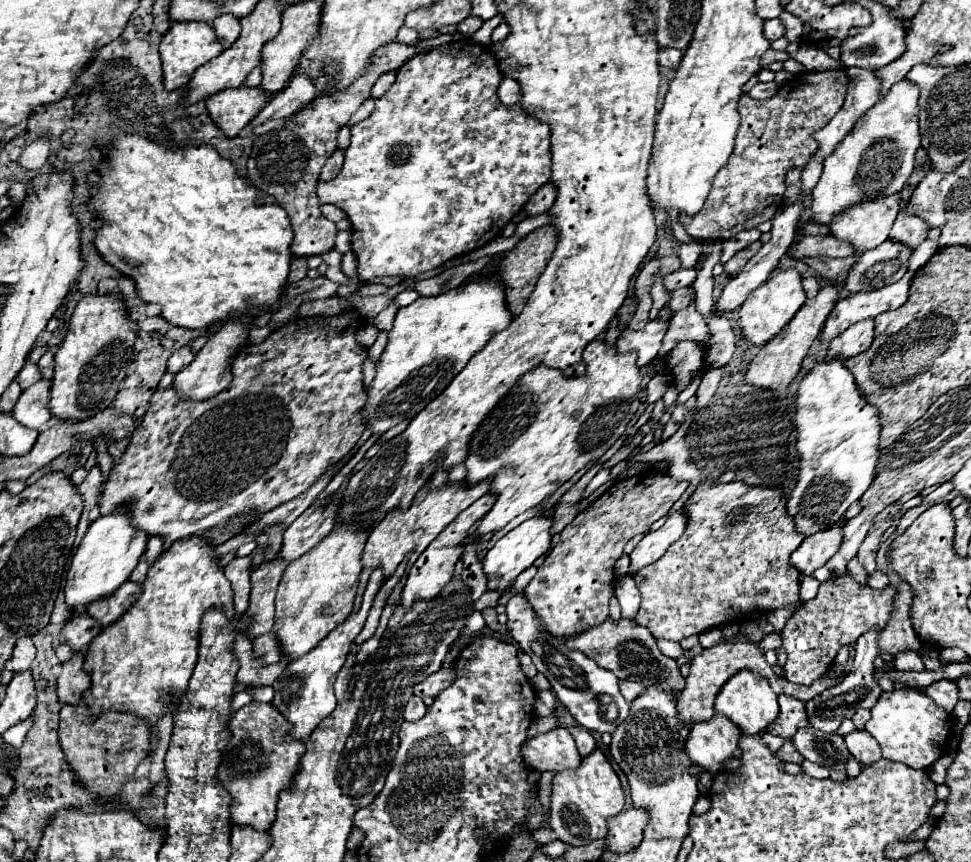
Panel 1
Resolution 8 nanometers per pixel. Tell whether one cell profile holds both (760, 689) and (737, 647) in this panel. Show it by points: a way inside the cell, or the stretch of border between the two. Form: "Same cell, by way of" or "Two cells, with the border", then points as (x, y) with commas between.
Two cells, with the border (715, 713), (715, 701), (718, 692), (736, 672), (741, 672), (742, 670), (759, 672), (762, 676), (765, 676), (777, 695)

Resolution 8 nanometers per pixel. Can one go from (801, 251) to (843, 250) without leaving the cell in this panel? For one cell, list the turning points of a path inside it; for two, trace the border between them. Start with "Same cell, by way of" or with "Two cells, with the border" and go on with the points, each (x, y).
Same cell, by way of (822, 248)

